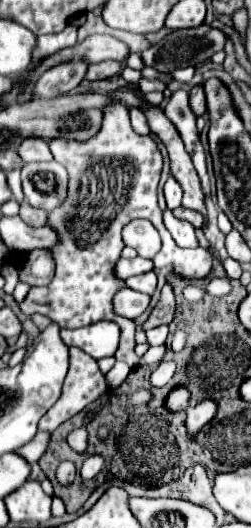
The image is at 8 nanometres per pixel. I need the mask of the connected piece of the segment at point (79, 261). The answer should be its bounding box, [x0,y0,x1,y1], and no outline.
[21,102,211,366]

